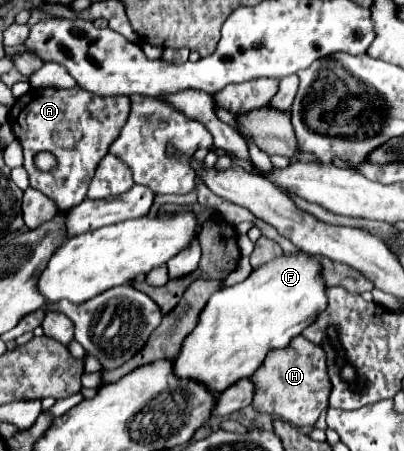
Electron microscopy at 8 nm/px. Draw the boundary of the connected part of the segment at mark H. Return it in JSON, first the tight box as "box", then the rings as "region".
{"box":[251,335,329,427],"region":[[[297,335],[283,349],[273,349],[263,361],[261,369],[253,373],[251,383],[255,385],[253,409],[281,417],[295,427],[313,427],[329,401],[329,377],[325,369],[325,351],[305,337]]]}

